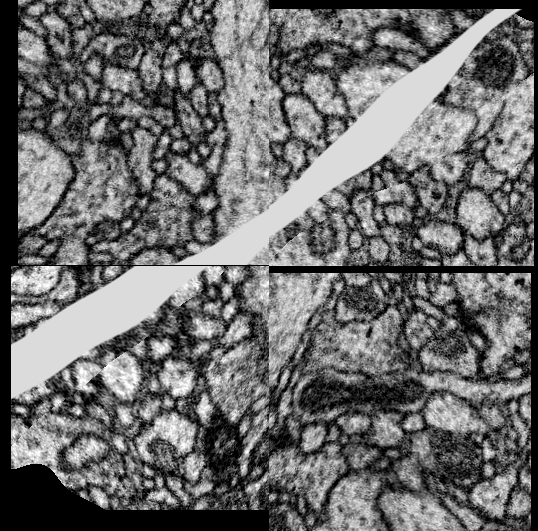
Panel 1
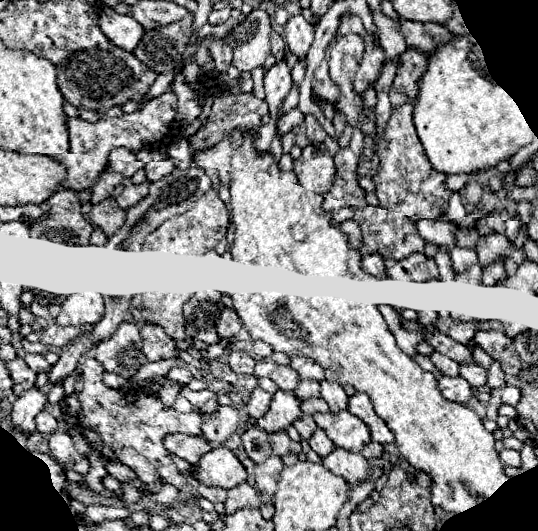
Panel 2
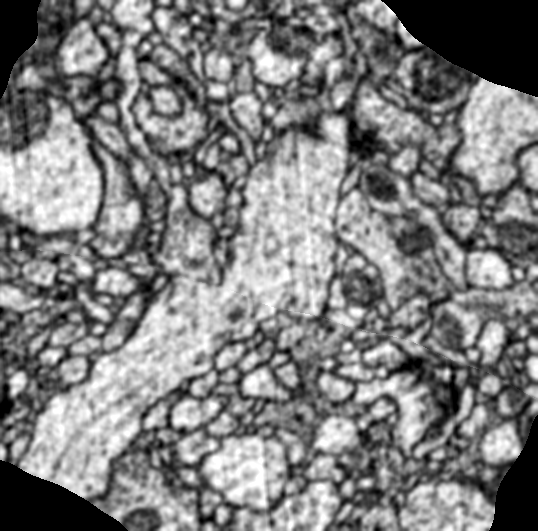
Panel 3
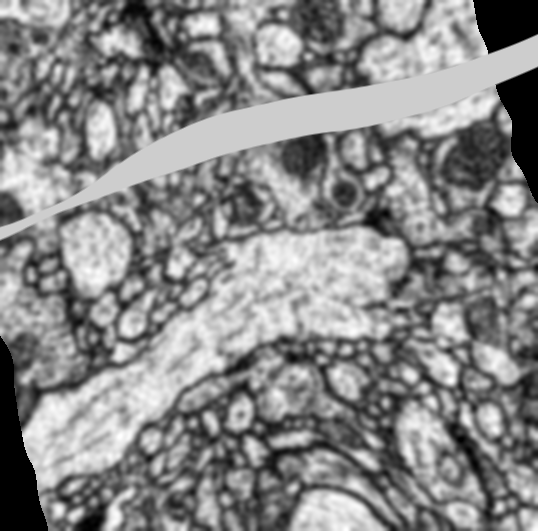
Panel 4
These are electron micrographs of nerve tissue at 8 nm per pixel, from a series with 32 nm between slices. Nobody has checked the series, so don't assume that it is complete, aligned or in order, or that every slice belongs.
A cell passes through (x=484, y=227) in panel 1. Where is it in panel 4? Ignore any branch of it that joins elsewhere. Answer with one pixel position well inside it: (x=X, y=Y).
(x=101, y=127)

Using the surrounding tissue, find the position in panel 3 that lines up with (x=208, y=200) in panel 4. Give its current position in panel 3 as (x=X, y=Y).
(x=318, y=326)

